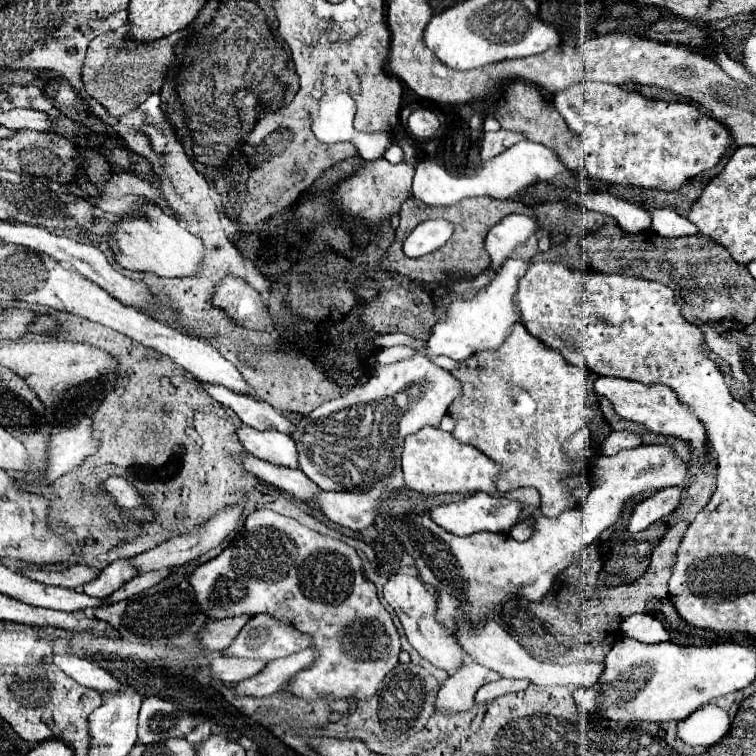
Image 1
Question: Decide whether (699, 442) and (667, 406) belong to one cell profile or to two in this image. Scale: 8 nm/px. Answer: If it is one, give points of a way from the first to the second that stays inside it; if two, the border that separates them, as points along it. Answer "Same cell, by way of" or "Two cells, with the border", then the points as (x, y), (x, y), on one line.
Same cell, by way of (687, 421)

